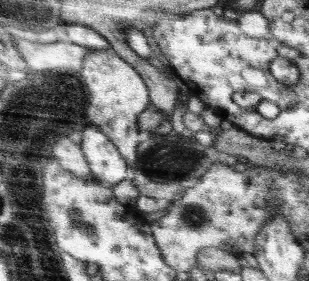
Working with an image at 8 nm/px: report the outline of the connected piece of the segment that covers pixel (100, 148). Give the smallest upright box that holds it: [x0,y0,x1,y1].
[80,124,126,186]

